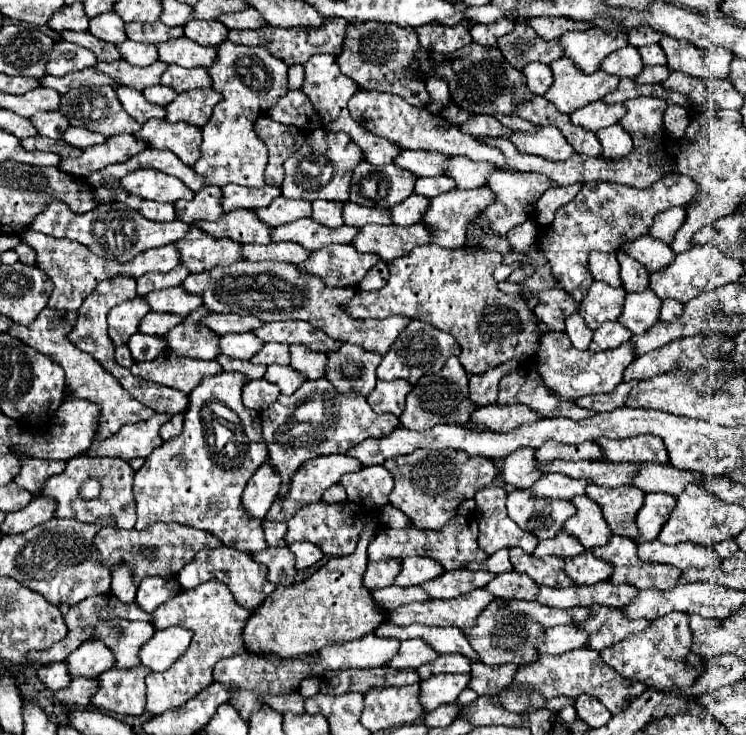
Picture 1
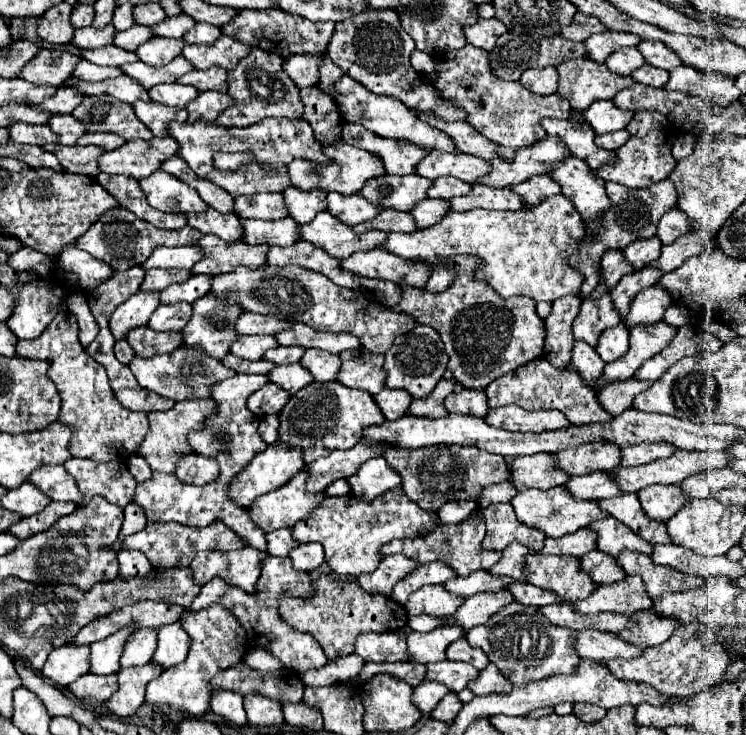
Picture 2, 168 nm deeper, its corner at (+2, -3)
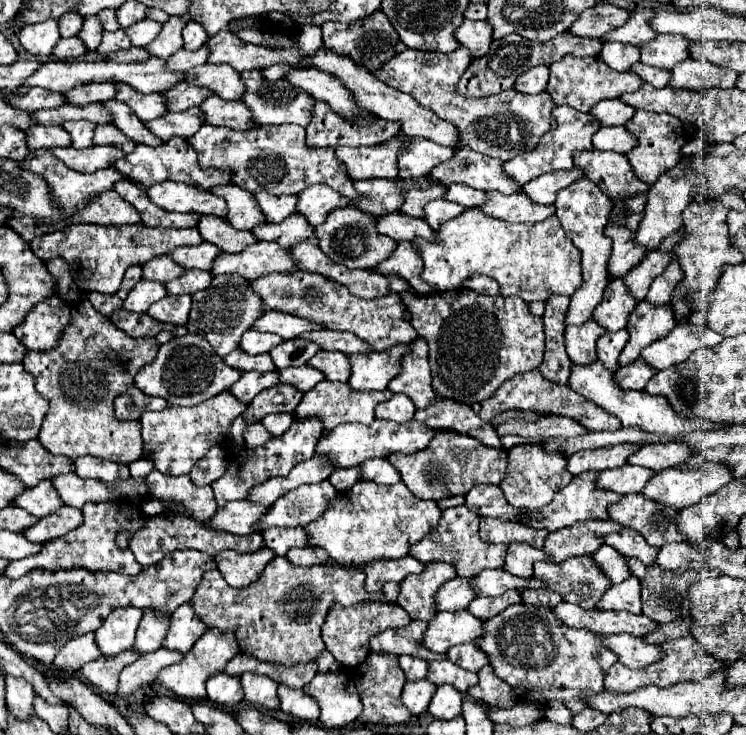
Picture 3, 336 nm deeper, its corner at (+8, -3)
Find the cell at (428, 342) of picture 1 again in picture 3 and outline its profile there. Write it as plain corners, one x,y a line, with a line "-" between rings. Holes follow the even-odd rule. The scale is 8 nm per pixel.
417,338
409,346
411,346
411,354
403,358
401,374
389,382
389,390
403,392
413,400
417,408
427,408
435,402
435,392
431,388
427,342
423,338

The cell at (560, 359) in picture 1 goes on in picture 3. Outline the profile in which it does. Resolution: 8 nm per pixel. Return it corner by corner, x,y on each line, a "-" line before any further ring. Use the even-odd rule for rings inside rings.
647,300
639,302
629,316
627,330
629,330
631,338
619,356
619,364
627,366
627,364
635,362
645,346
667,336
675,324
677,322
675,322
675,314
673,314
671,304
653,306

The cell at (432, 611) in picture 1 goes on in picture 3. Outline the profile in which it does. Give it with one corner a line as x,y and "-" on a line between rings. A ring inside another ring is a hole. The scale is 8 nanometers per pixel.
507,590
505,594
501,596
477,596
471,604
469,604
469,612
483,618
483,620
489,620
493,616
497,616
499,612
503,612
507,606
511,604
519,604
521,602
521,592
519,590

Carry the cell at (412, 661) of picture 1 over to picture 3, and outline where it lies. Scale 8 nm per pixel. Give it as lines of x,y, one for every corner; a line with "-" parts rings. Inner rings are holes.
469,610
439,612
427,626
423,644
439,654
445,654
451,646
473,642
483,634
483,620

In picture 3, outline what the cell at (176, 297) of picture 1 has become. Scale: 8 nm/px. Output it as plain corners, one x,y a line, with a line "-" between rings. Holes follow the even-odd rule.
185,270
179,278
167,282
167,294
195,294
199,290
205,290
211,284
211,272
203,270

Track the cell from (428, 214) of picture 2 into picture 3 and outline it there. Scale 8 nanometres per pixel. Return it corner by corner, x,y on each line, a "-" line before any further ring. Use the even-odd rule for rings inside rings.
441,198
441,200
429,202
429,204
425,206
425,220
427,220
427,224
437,232
447,220
457,218
457,216
461,216
463,212
465,212
463,206
453,204
453,202

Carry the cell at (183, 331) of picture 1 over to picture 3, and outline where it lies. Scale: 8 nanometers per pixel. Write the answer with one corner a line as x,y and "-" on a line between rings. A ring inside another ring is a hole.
219,274
213,278
211,286
193,294
193,306
187,322
187,330
195,332
199,336
207,336
215,352
223,358
235,348
239,348
239,340
243,332
247,332
257,318
263,316
263,300
259,300
251,290
251,284
245,280
245,292
243,292
243,276
235,274

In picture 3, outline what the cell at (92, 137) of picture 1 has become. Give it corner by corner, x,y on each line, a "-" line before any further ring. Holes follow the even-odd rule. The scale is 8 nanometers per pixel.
115,124
97,126
95,144
111,144
111,146
121,148
125,154
129,154
137,146
131,138
127,138
123,132
119,132
119,128
115,128

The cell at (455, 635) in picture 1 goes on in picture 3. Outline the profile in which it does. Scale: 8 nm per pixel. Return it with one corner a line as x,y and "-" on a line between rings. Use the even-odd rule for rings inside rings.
467,642
463,646
455,646
447,652
447,658
455,664
459,664
461,668
465,670
471,670
471,672
479,672
485,664
489,664
489,658
487,654
481,650
481,648
475,648
473,642

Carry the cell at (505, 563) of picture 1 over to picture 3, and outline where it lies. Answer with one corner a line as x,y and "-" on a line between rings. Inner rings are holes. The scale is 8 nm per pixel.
509,544
509,552
507,552
507,560
505,560
505,570
521,576
521,578
531,578
533,576
533,564
537,560
545,560
551,562
551,556
547,556
543,550
533,548
529,544

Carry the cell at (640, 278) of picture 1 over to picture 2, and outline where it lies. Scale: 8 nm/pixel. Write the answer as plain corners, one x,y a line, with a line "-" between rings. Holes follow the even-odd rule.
657,236
649,240
635,240
623,252
625,252
627,262
633,266
633,270
641,270
659,258
661,242
657,240

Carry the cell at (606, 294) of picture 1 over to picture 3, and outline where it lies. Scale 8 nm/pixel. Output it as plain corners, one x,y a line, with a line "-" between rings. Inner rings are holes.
587,320
583,326
567,326
565,330
565,348
573,364
587,366
597,360
595,342
605,332
605,328
599,328
595,320

